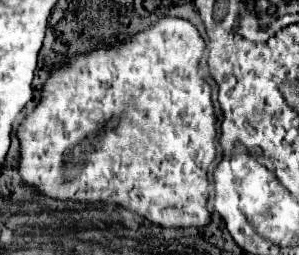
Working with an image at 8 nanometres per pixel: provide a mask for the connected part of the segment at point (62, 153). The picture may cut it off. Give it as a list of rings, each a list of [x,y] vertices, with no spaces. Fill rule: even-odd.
[[[160,18],[150,30],[134,34],[128,42],[120,44],[118,48],[96,48],[90,54],[74,56],[66,68],[56,70],[50,74],[50,78],[44,84],[42,100],[36,106],[36,110],[24,118],[24,122],[18,128],[20,138],[20,176],[24,182],[36,186],[42,194],[60,198],[60,200],[86,200],[86,202],[108,202],[108,204],[120,204],[130,208],[132,212],[148,218],[154,224],[160,226],[204,226],[210,222],[210,212],[206,210],[208,200],[208,178],[206,170],[214,162],[216,148],[216,124],[214,124],[214,108],[210,100],[210,86],[202,80],[198,62],[204,52],[204,40],[200,38],[198,30],[184,18]]]

